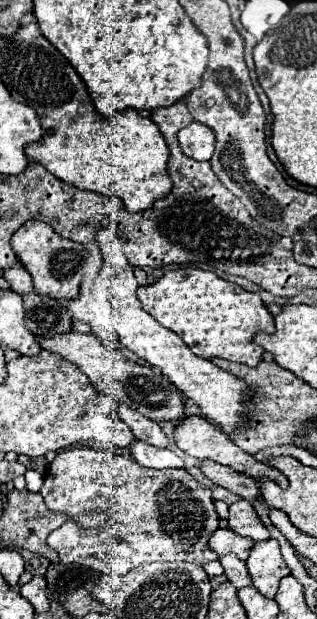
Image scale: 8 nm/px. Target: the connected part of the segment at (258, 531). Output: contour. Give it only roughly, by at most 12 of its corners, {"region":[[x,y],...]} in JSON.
{"region":[[246,499],[230,505],[230,529],[254,541],[268,539]]}

